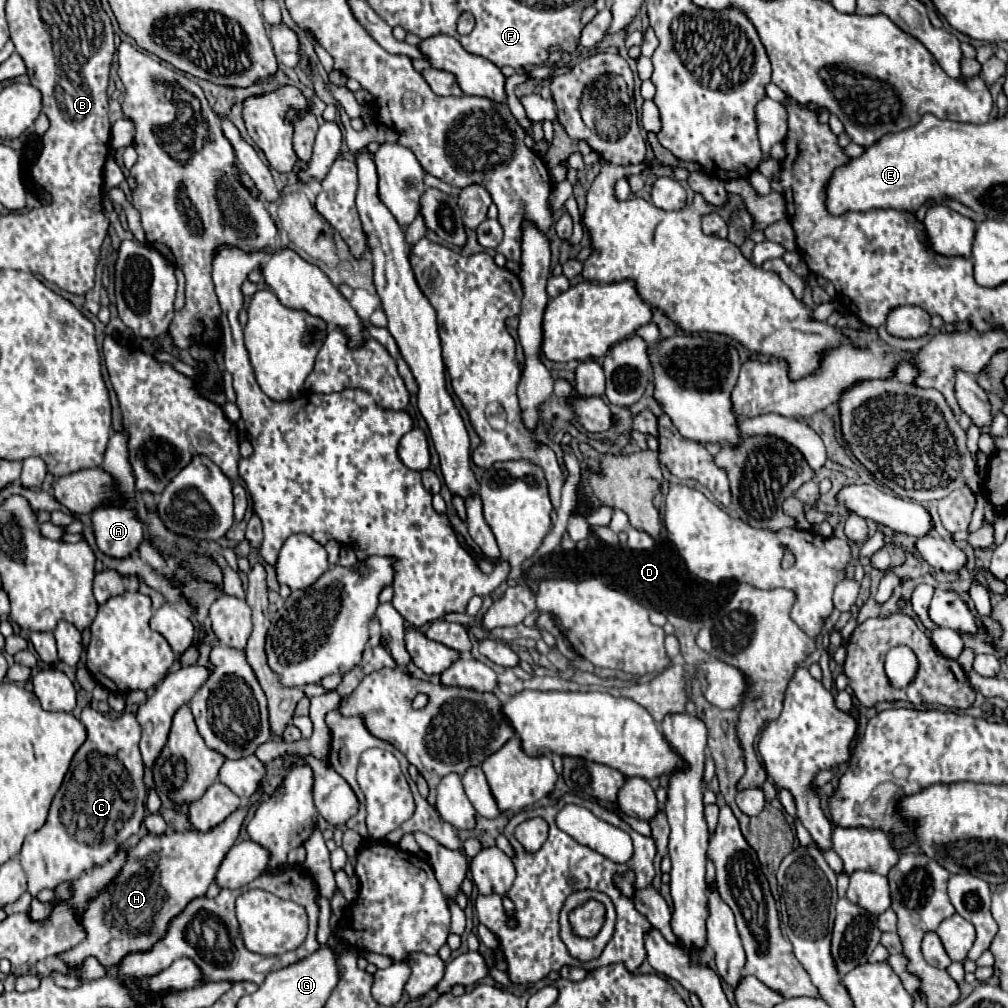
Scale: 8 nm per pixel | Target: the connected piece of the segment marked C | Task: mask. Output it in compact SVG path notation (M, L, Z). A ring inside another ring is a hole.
M83 708L79 720L87 730L87 740L73 756L71 768L53 798L47 822L25 838L19 852L31 894L43 888L53 890L107 862L123 842L139 832L145 818L147 788L143 782L143 760L139 754L141 726L137 718L125 712L117 720L109 720L99 710ZM103 830L115 830L115 840L101 836L99 832Z

